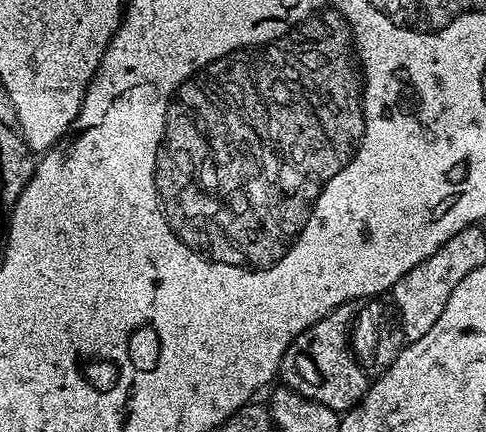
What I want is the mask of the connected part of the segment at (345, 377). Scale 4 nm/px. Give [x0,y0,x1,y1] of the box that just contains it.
[279,305,371,412]

